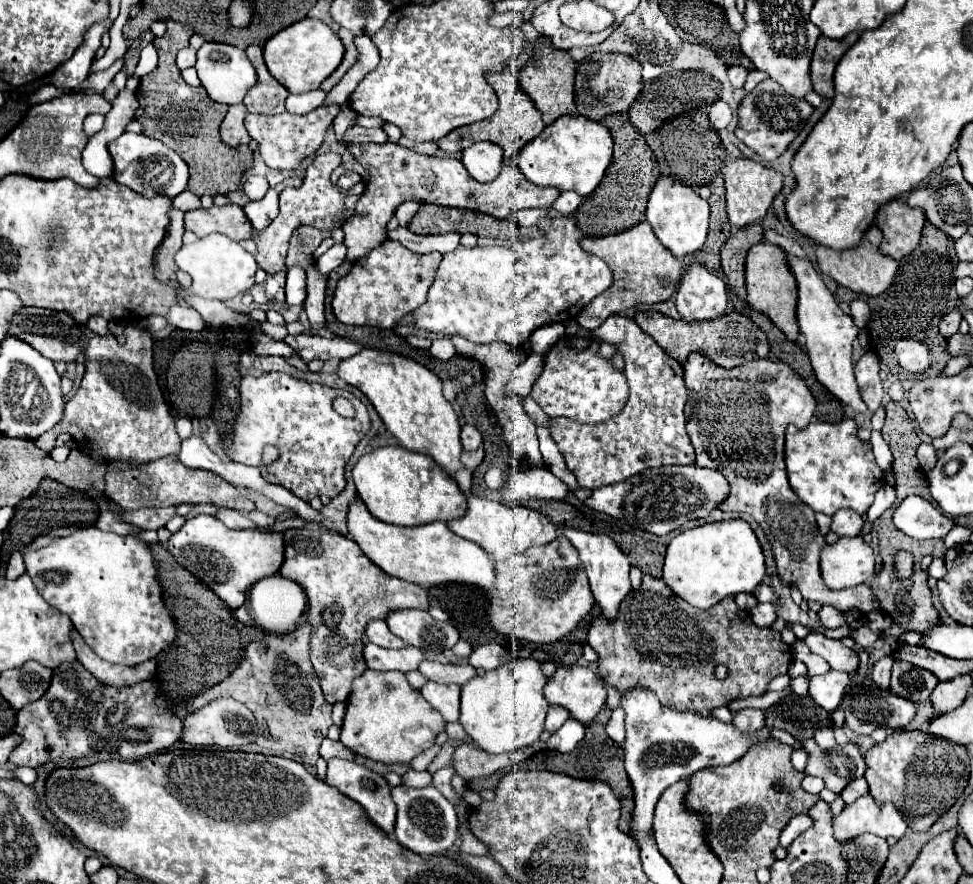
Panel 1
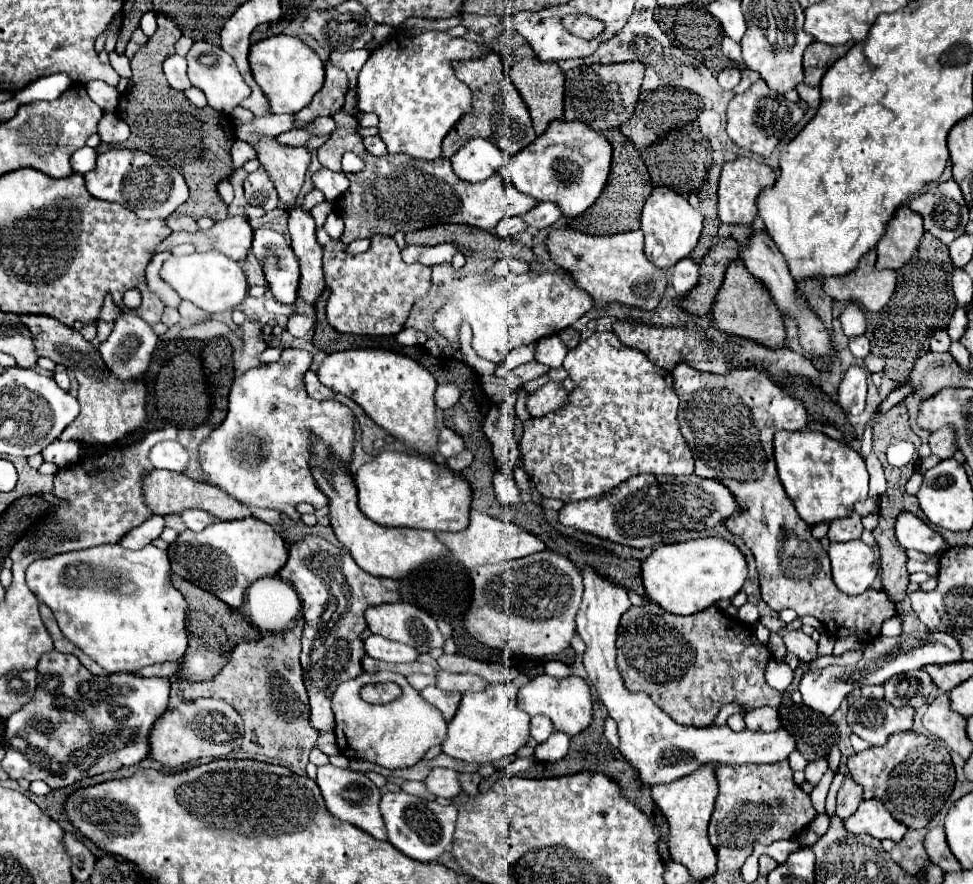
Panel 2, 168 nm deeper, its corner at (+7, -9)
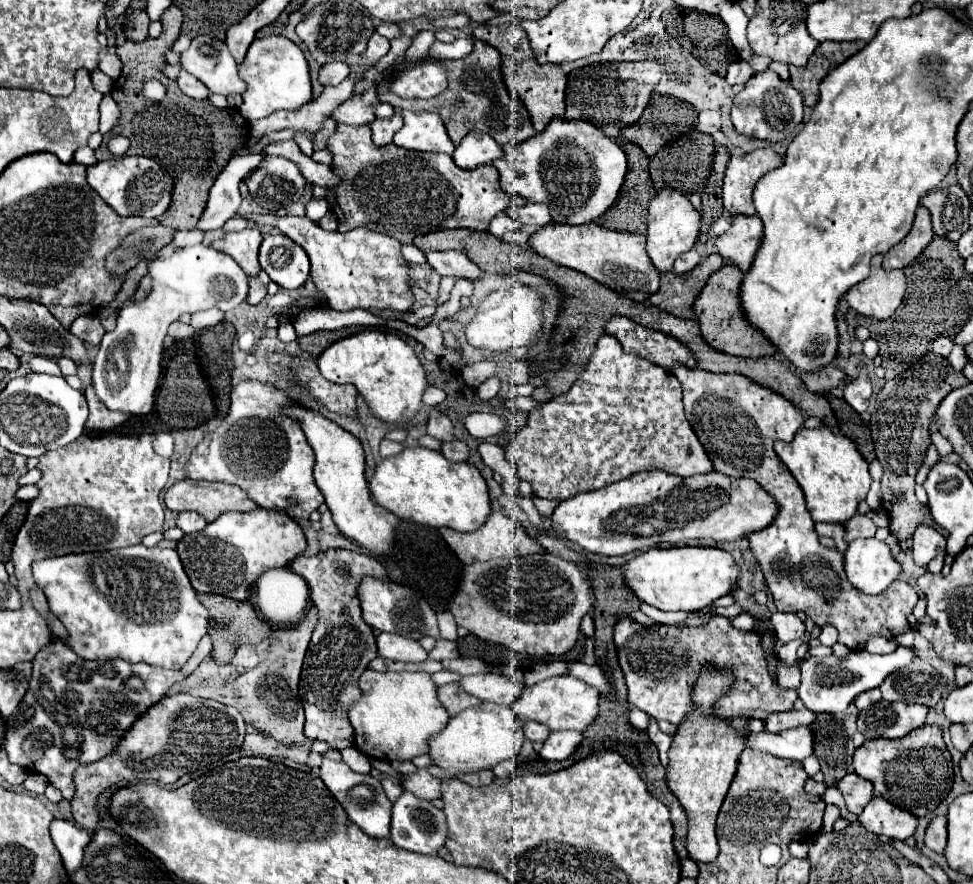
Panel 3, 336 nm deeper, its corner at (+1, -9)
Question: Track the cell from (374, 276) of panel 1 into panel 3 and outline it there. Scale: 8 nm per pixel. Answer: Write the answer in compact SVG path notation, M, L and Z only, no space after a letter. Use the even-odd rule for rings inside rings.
M248 214L246 220L252 220L258 226L278 228L282 234L300 244L310 262L310 276L318 292L326 298L332 310L354 310L354 308L392 308L398 312L408 312L414 294L410 290L410 264L400 252L400 242L386 234L378 234L368 228L354 228L350 232L326 232L310 218L298 216L274 216L274 214Z

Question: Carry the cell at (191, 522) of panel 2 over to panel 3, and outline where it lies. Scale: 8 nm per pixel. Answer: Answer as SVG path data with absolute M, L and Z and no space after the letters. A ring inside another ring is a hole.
M182 512L176 520L176 526L180 530L184 530L184 534L194 534L194 532L200 532L206 526L206 520L196 512Z

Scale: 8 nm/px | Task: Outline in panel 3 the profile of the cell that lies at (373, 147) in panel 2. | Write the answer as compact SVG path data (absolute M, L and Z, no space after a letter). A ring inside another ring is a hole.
M394 112L394 116L382 120L382 118L374 118L370 128L372 128L372 140L376 146L386 146L392 142L394 134L402 128L404 120L402 120L402 114Z

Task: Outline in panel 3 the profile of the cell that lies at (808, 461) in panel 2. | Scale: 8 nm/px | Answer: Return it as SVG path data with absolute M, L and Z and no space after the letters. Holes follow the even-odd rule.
M826 426L812 430L800 428L792 442L774 442L774 450L802 486L814 522L848 522L856 514L858 504L870 490L872 478L868 474L868 462L850 438L834 434Z

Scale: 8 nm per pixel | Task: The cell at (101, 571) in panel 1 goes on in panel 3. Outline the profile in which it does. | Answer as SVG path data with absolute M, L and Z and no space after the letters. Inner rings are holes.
M136 544L102 554L68 554L38 560L32 564L32 572L38 588L46 594L50 612L68 630L68 636L62 642L70 650L76 650L80 658L122 658L126 662L146 662L158 668L180 670L196 650L200 638L208 632L208 610L198 602L176 550L162 550L158 546L146 548L144 544Z

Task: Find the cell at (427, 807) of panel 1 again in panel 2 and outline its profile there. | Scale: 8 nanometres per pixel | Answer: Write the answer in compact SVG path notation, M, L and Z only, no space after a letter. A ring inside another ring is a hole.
M384 792L380 800L380 810L386 822L388 842L408 858L428 864L436 862L438 856L452 848L452 834L458 816L458 808L454 804L440 806L438 802L430 802L406 792Z

